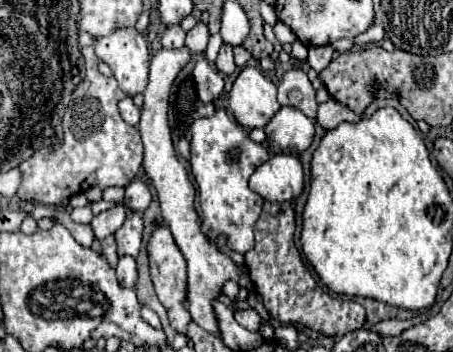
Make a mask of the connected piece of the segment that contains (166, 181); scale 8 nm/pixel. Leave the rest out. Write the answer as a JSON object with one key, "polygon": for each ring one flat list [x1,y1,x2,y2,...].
{"polygon":[[179,47,179,49,159,49,153,59,151,59,151,67,149,67,149,83,147,89,143,91,145,97,145,105,141,109,141,121,139,121,139,131,143,137,143,145,145,145,145,155,143,155,143,167,147,177,151,179,157,197,159,197,159,205,161,205,161,213,163,219,167,221,175,243,179,245,183,257,187,259,187,275,189,275,189,287,187,287,187,301,189,301,189,313,191,319,195,323,199,323,203,329,219,333,217,329,217,319,215,313,211,309,211,299,219,297,221,287,227,279,235,279,241,287,253,287,247,269,243,265,235,265,227,255,219,253,217,247,207,239,207,235,201,231,201,225,197,223,197,213,193,207,193,199,195,199,195,189,187,177,187,171,183,169,183,165,177,161,173,143,171,143,171,129,167,123,167,101,169,101,169,89,177,77,177,73,189,63,191,59,191,51,187,47]]}

